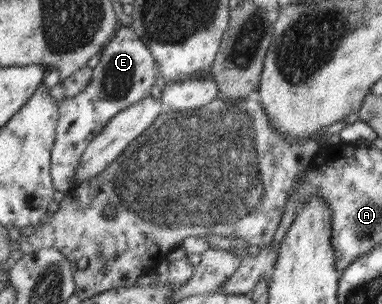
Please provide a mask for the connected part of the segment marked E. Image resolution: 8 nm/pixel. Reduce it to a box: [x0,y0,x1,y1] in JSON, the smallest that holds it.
[50,26,158,197]

